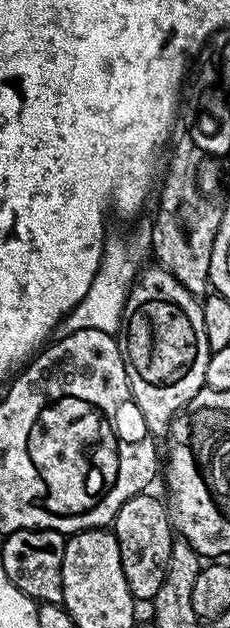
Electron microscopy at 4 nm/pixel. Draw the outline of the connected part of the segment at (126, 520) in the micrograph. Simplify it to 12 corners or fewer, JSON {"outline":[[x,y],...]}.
{"outline":[[151,494],[112,525],[135,601],[153,601],[176,533]]}

